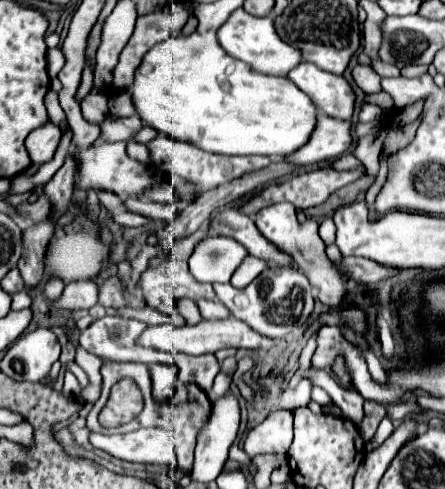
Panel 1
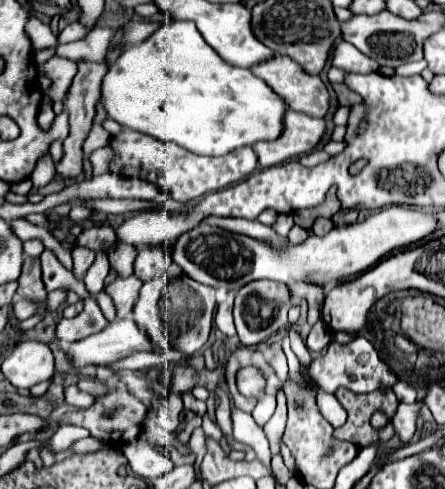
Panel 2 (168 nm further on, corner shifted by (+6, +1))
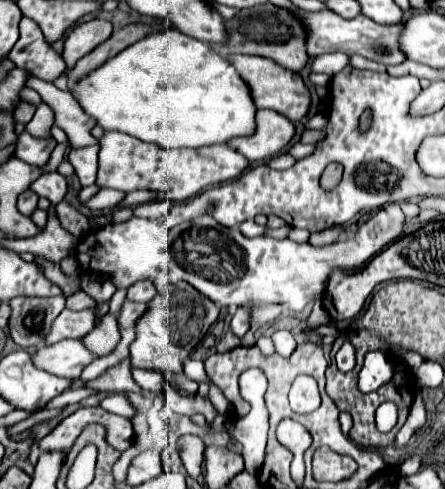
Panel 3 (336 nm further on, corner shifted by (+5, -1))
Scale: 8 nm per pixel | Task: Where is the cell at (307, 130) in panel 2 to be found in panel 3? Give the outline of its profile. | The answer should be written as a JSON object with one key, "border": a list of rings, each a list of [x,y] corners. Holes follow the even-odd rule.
{"border":[[[271,109],[257,111],[255,135],[247,135],[243,139],[231,139],[229,147],[235,147],[241,155],[245,155],[251,163],[259,163],[279,155],[295,135],[293,123]]]}

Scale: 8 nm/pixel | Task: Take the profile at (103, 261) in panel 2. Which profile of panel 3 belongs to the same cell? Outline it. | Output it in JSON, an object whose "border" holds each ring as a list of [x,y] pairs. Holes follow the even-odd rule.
{"border":[[[65,309],[55,321],[53,329],[47,335],[47,343],[57,343],[63,339],[81,339],[95,327],[95,311],[71,311]]]}

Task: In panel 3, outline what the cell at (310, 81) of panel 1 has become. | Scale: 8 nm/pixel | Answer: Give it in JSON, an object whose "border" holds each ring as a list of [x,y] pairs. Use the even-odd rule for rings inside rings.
{"border":[[[227,55],[225,57],[235,71],[241,75],[241,79],[247,83],[253,103],[257,109],[273,109],[279,111],[281,115],[287,115],[287,119],[291,121],[299,121],[307,115],[309,105],[311,105],[311,97],[309,91],[305,87],[305,83],[301,81],[301,77],[281,65],[277,65],[271,59],[265,57],[251,57],[251,55]]]}

